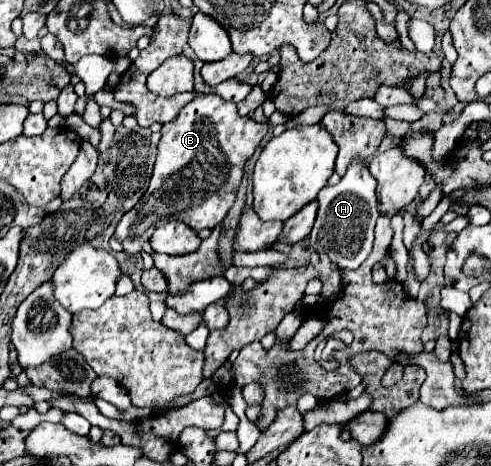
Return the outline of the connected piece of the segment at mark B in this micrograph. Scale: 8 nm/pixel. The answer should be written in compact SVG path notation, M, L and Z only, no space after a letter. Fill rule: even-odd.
M195 94L193 102L181 108L181 114L161 128L157 160L149 180L145 198L125 212L115 228L115 238L123 244L123 252L131 258L143 252L143 244L167 220L183 220L195 232L215 228L221 222L241 184L243 166L267 134L269 124L239 116L233 102L217 98L217 94Z

